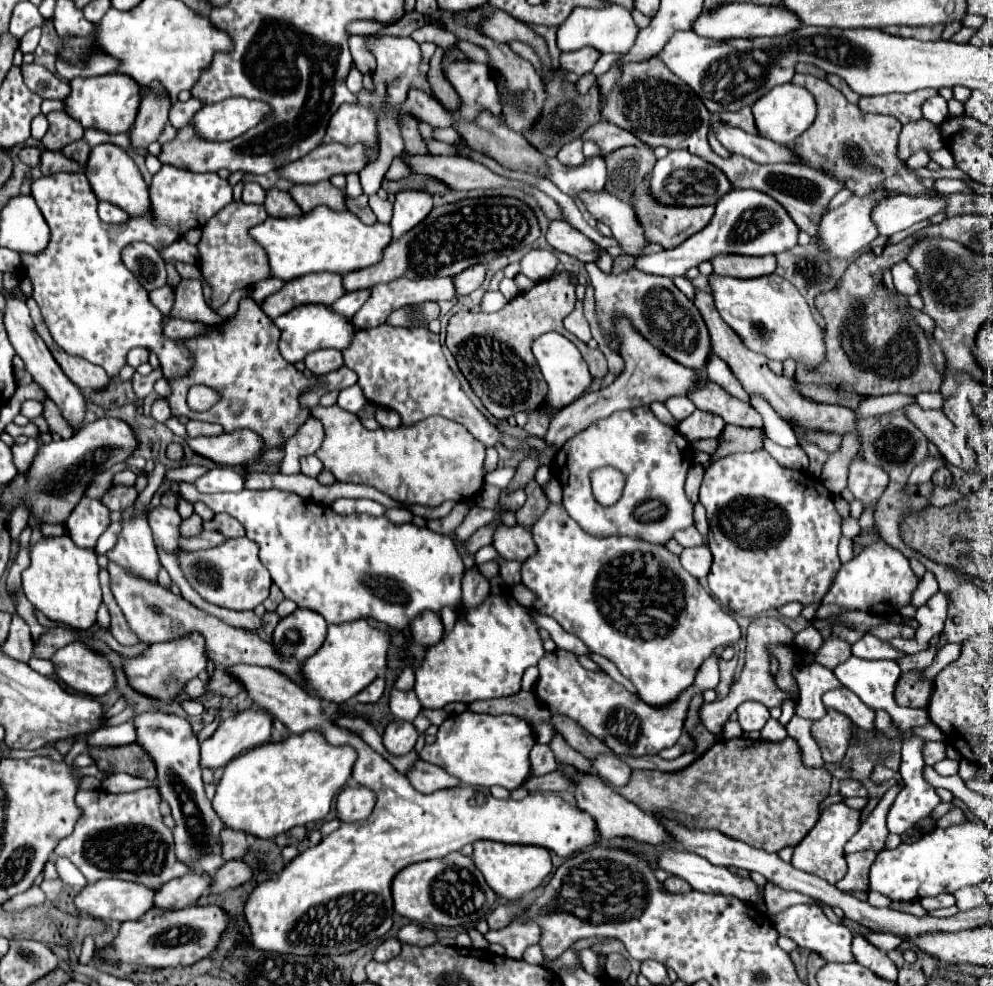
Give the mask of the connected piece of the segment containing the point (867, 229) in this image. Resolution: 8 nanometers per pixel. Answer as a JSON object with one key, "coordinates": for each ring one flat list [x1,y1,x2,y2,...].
{"coordinates":[[872,190,866,196,856,196,852,194,842,206,830,210,820,224,820,234,818,234,818,244,822,250,830,252,830,256,838,256,838,258,850,258,854,252,858,252,864,246,870,246,870,242,878,236,878,228,872,220,872,210,880,200,892,198,900,192,892,192,892,190]]}

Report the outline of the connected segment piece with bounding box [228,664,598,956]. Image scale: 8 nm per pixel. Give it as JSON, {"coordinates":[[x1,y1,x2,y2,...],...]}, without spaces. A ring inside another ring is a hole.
{"coordinates":[[238,664,228,668,236,674,246,688,246,694,252,702,262,704,274,718,278,718,292,734,304,734,306,730,316,730,324,734,326,742,332,746,352,746,358,754,352,769,352,778,362,786,368,786,376,792,378,802,374,812,362,822,342,822,342,826,324,836,318,846,308,848,298,854,282,872,280,878,270,878,254,888,250,894,244,914,252,930,252,942,260,950,268,952,292,952,292,954,320,954,320,956,336,956,354,952,360,946,372,942,374,938,384,936,392,928,392,880,394,876,414,864,424,860,440,860,446,854,460,850,466,844,474,844,478,840,494,840,504,844,534,844,544,846,550,852,568,858,576,852,582,852,586,846,598,842,598,828,590,814,584,810,570,806,566,800,554,794,528,794,524,800,498,800,490,794,488,788,480,786,456,786,446,790,436,790,432,794,418,792,404,774,400,774,390,762,386,762,378,752,374,752,358,734,348,728,340,728,334,724,332,716,322,708,322,700,306,694,298,684,286,680,280,672,262,666,246,666]]}

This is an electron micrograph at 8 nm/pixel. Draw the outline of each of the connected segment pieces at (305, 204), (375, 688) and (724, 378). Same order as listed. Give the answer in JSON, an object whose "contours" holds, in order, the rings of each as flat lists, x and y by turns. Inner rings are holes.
{"contours":[[[322,180,316,184,294,184,288,192,300,204,302,212,310,212,320,204,332,210,346,210,344,192,334,188,328,180]],[[378,676,370,686,366,686,362,692,356,694,358,702,376,702,384,692,384,676]],[[710,356,710,364,706,366,706,374,708,378,718,384,720,388,724,388,728,394,732,394,734,398,740,398,744,402,748,402,748,392,742,388,742,384,738,382,738,378,730,372,728,364,724,360,720,360,718,356]]]}

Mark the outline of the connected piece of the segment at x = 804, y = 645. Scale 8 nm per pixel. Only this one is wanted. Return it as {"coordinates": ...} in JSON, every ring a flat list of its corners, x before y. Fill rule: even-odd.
{"coordinates":[[814,626,796,633,794,637,794,644,797,648,812,653,815,653,822,646,823,642,820,632]]}

